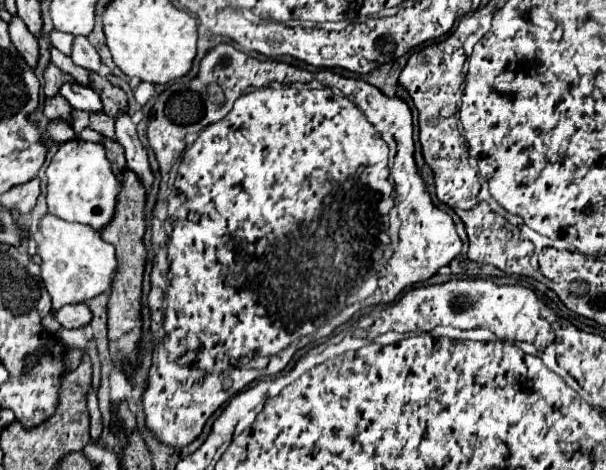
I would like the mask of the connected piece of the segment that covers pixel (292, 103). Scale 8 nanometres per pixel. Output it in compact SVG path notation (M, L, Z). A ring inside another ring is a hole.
M218 44L216 48L212 48L212 50L202 58L200 68L198 68L198 74L196 74L188 84L178 86L178 88L168 86L168 88L154 100L154 106L152 106L152 110L150 110L148 142L150 142L154 154L156 154L156 160L158 160L158 164L160 164L160 174L162 177L157 201L152 213L151 241L152 244L157 245L155 247L163 247L166 244L166 252L168 252L168 260L170 260L171 284L168 284L168 288L166 288L166 302L168 302L168 306L166 306L164 302L165 292L162 290L162 280L160 280L160 267L159 264L154 264L150 274L151 290L148 296L148 306L150 306L150 330L152 330L152 336L154 336L154 346L158 344L158 348L154 348L154 362L152 362L150 372L148 372L148 384L146 384L146 390L144 390L144 394L142 394L142 406L144 406L144 414L146 414L146 428L156 436L158 442L162 442L162 444L166 444L166 446L174 446L174 448L176 448L176 446L178 446L178 448L188 446L188 444L202 432L206 420L208 420L226 400L230 400L234 394L238 394L244 386L248 386L250 382L254 382L258 376L274 376L274 374L282 372L300 348L312 342L328 338L321 337L321 328L330 328L330 326L334 326L334 322L336 322L336 326L338 326L338 316L342 316L342 320L340 320L340 324L342 324L342 322L346 322L356 310L362 308L362 302L358 302L354 296L358 294L358 288L364 284L364 280L374 272L374 256L376 256L376 252L378 252L380 232L382 232L382 228L384 228L384 224L382 224L382 214L378 212L378 202L382 200L382 190L386 190L386 186L390 184L390 182L388 182L388 166L390 170L390 180L394 185L395 191L398 192L398 196L396 196L396 206L398 206L398 214L400 214L400 246L394 250L392 262L388 262L388 274L384 274L384 278L380 278L378 290L368 298L368 302L364 302L364 306L378 306L378 304L390 304L390 302L394 302L400 292L404 292L406 288L410 288L410 286L414 286L414 284L418 284L418 282L424 282L424 280L428 280L430 276L434 276L442 266L448 266L448 264L460 254L460 250L462 250L462 240L460 240L460 236L458 236L458 232L456 232L456 226L454 226L452 218L450 218L446 212L442 212L442 210L438 210L436 206L432 206L432 198L430 198L430 194L426 192L426 182L424 182L424 178L422 178L420 172L418 172L418 166L416 166L416 160L414 160L412 112L410 112L408 104L406 104L402 98L398 98L398 96L392 96L392 98L390 98L390 96L382 94L376 86L372 86L372 84L368 84L368 82L364 82L364 80L346 78L346 76L340 76L340 74L336 74L336 72L332 72L332 70L308 72L308 70L304 70L304 68L298 68L298 66L292 66L292 64L286 64L286 62L276 62L276 60L260 62L260 60L256 60L256 58L252 58L252 56L236 50L236 48L230 46L230 44ZM314 78L320 80L324 86L332 86L332 88L342 90L342 94L348 94L348 98L346 98L346 96L340 96L340 94L334 94L332 88L314 88L314 90L306 90L306 88L298 88L298 86L282 86L280 90L272 88L274 82L292 84L292 82L310 82L310 80L314 80ZM208 82L218 82L224 92L230 92L230 94L232 94L232 98L234 98L234 94L242 94L248 86L266 86L266 88L248 92L248 94L240 96L236 102L234 102L232 98L228 98L222 106L216 106L216 104L212 104L212 102L208 104L208 96L204 94ZM194 130L202 130L200 136L199 133L186 134L186 132L194 132ZM178 160L180 160L178 174L176 174L176 180L174 180L172 190L170 190L168 172L170 172L172 162L178 162ZM216 208L222 210L222 212L220 212L220 214L222 214L220 218L216 218L216 214L214 214ZM167 210L168 220L166 220L166 222L168 222L168 226L170 226L168 242L167 234L163 229L163 222L167 218ZM160 326L162 326L162 330L166 332L162 344L164 344L164 348L168 350L168 360L172 360L172 362L178 364L178 366L172 366L170 362L162 362L162 360L166 360L166 358L164 358L164 352L162 352L162 346L160 346L160 338L162 338ZM204 348L218 348L218 362L206 362L206 366L194 364L194 362L198 360L198 354L200 354ZM180 366L200 368L204 374L200 374L200 370L180 370Z

